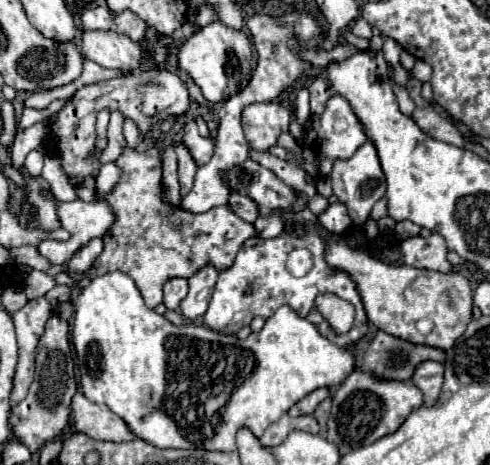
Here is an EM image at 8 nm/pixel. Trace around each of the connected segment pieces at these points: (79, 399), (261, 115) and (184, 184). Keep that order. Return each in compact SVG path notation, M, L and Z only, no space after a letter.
M81 392L75 394L71 406L75 428L95 440L129 442L137 438L133 430L125 422L121 422L121 418L113 414L105 404L95 404L87 400Z
M281 102L249 104L243 110L243 130L249 146L259 152L267 152L277 144L279 134L289 132L291 110Z
M177 142L175 146L177 158L179 158L179 182L181 182L181 196L185 196L185 192L189 192L189 188L193 186L193 176L197 172L197 164L191 156L191 152L187 150L187 146L183 142Z

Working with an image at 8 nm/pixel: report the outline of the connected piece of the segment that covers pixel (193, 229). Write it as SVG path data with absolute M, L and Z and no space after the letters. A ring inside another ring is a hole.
M125 148L115 164L121 168L119 184L107 194L95 194L97 200L109 204L115 222L103 234L103 252L85 272L87 278L115 270L125 272L135 280L145 304L155 308L163 302L163 284L169 278L191 278L207 264L213 264L217 270L227 270L233 266L241 244L255 236L253 224L243 222L229 204L215 206L205 214L193 214L165 202L159 148L149 148L147 152Z

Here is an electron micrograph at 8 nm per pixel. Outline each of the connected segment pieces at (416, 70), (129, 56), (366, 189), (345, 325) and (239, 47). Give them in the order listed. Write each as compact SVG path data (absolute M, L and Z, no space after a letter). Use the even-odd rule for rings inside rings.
M417 60L415 66L413 66L413 76L415 76L417 80L421 80L421 82L427 82L427 80L431 78L431 68L429 68L429 64L425 64L423 60Z
M85 30L81 52L87 60L93 60L103 68L137 70L147 58L147 52L139 44L133 44L129 36L121 36L111 30Z
M365 142L347 160L335 160L329 176L333 180L333 194L339 198L339 202L343 202L347 206L353 224L363 224L369 218L373 204L379 198L383 198L383 194L385 194L385 176L383 176L379 156L377 156L377 148L373 146L373 142Z
M319 294L315 298L315 306L323 314L323 318L329 320L337 334L345 334L351 328L355 316L355 308L351 302L339 298L337 294Z
M221 22L199 28L177 48L175 56L179 68L195 80L195 84L203 90L203 96L213 104L223 102L227 94L235 94L241 80L249 80L251 76L251 42L247 34L243 30L231 30Z

